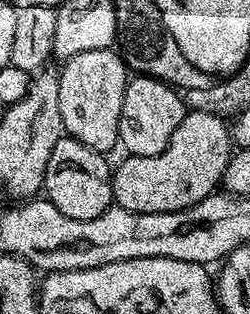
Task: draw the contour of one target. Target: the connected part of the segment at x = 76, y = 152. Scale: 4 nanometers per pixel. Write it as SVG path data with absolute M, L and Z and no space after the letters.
M62 136L54 143L54 151L50 151L50 163L46 163L43 196L62 215L70 215L70 219L98 219L98 215L113 208L112 174L113 166L108 166L109 158L105 154L86 147L86 143L78 143L78 139Z

